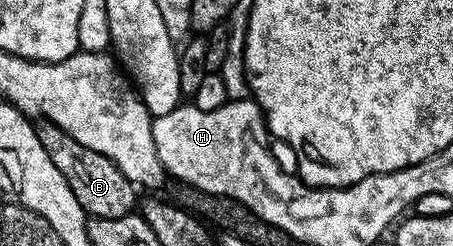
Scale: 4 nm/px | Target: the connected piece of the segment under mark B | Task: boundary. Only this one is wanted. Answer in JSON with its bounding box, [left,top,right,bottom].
[35,121,137,218]

